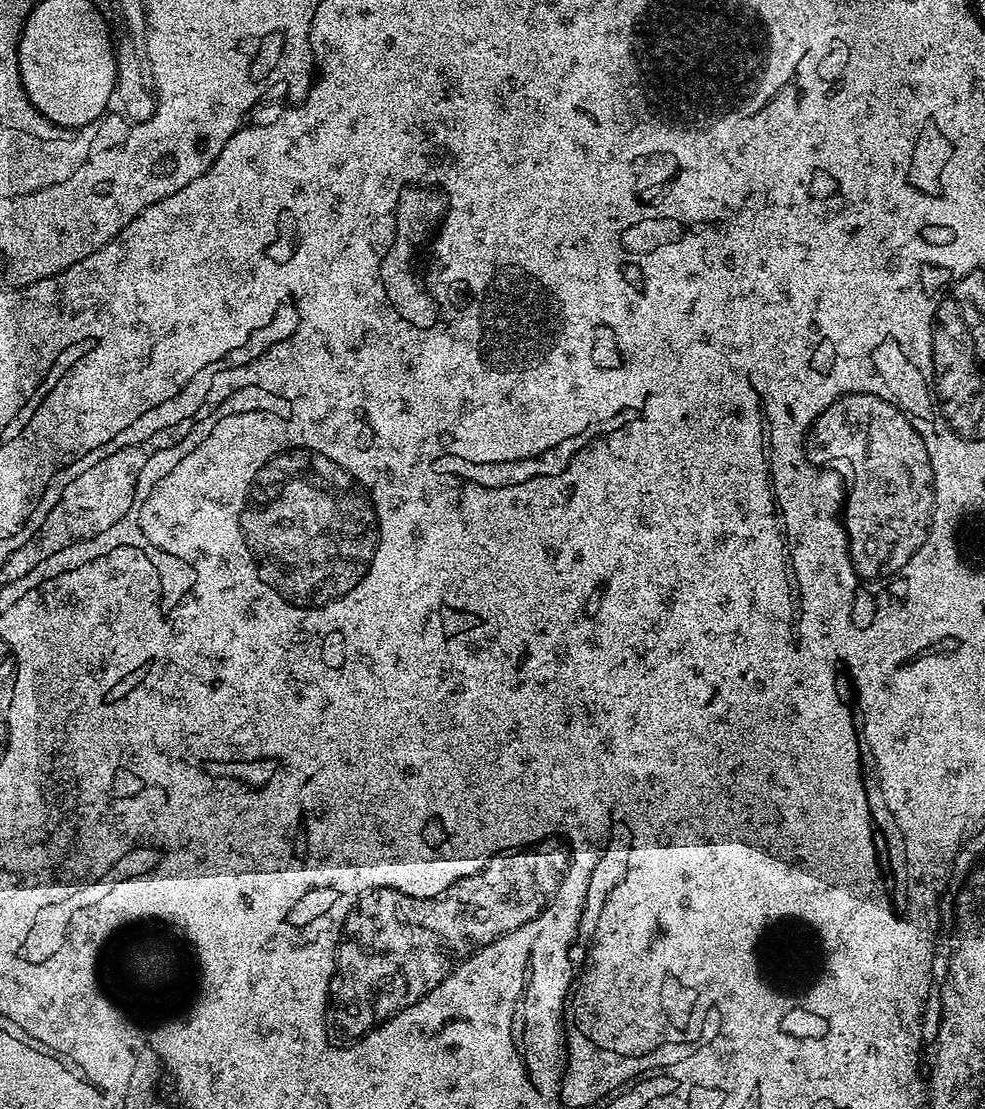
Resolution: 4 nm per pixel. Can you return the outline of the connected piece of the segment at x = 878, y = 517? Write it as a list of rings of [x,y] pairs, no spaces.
[[[844,388],[844,392],[836,392],[808,424],[804,424],[804,432],[800,436],[800,456],[803,464],[808,464],[812,472],[820,472],[820,476],[834,478],[834,486],[838,486],[840,500],[832,505],[836,508],[836,525],[844,532],[844,556],[848,556],[848,568],[852,568],[852,576],[856,580],[858,590],[862,594],[870,594],[878,598],[884,591],[898,586],[900,576],[904,576],[904,568],[924,552],[924,544],[932,540],[932,528],[936,528],[936,508],[940,508],[940,492],[936,489],[936,463],[928,453],[928,440],[924,440],[924,432],[916,428],[916,420],[912,420],[912,412],[896,404],[896,400],[888,400],[888,396],[880,396],[880,392],[872,392],[869,388]]]

